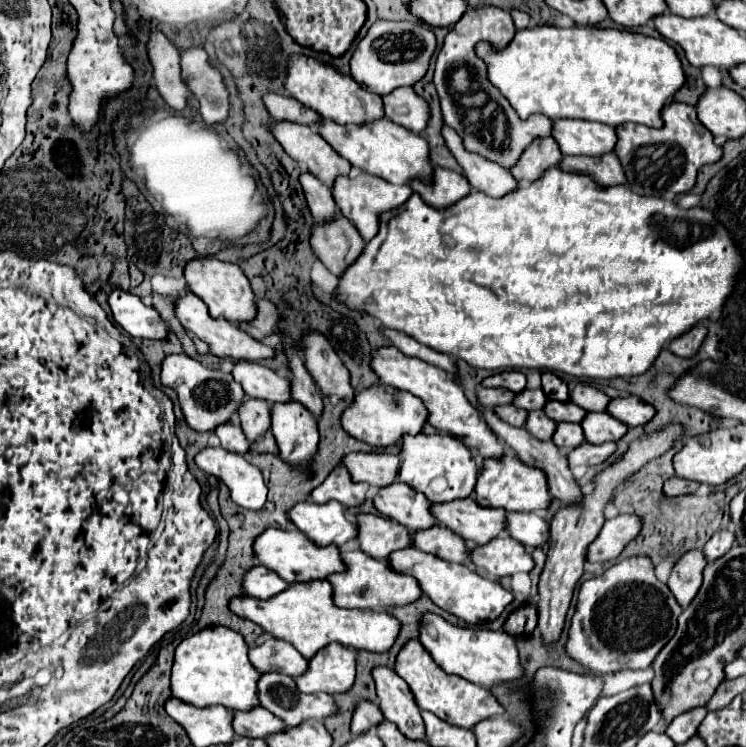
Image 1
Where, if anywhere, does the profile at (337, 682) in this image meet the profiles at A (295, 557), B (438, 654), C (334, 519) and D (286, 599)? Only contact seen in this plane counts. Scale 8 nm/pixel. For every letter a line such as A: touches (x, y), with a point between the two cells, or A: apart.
A: apart
B: apart
C: apart
D: touches (333, 642)

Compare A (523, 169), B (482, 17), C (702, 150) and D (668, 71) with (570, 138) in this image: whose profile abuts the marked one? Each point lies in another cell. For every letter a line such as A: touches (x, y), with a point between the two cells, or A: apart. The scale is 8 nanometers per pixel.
A: touches (556, 143)
B: touches (551, 126)
C: touches (617, 138)
D: touches (585, 119)

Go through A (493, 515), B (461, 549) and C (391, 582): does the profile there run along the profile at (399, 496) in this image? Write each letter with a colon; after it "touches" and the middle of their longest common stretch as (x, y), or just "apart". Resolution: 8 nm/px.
A: touches (432, 513)
B: touches (424, 529)
C: apart

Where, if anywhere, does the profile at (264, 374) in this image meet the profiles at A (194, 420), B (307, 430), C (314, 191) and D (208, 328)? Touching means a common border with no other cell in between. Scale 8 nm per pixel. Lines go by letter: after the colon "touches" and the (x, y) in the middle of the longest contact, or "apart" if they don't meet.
A: touches (238, 383)
B: touches (281, 402)
C: apart
D: touches (247, 360)

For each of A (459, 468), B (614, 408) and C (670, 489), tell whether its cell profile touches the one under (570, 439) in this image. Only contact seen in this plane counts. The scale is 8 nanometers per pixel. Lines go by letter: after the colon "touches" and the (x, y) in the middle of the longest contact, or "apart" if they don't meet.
A: apart
B: apart
C: apart

